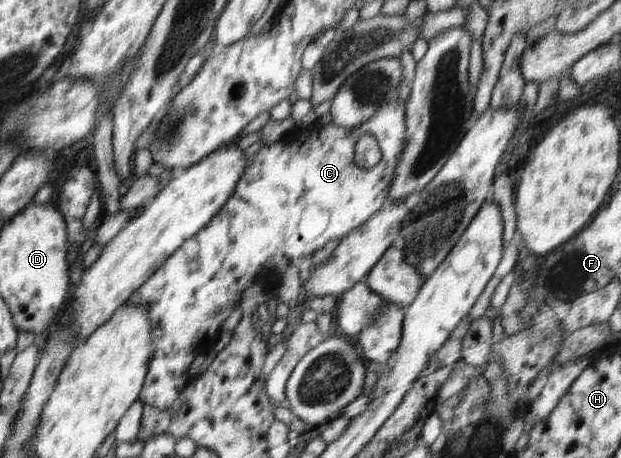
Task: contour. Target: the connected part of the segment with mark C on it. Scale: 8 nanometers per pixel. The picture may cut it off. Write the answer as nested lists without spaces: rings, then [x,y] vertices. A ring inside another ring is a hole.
[[[400,98],[396,101],[389,101],[380,109],[380,111],[378,111],[378,113],[376,113],[376,115],[374,115],[374,117],[370,117],[368,121],[364,121],[361,125],[349,129],[332,123],[326,124],[325,126],[316,126],[316,122],[317,119],[308,127],[294,125],[284,138],[280,138],[273,144],[268,144],[260,148],[260,150],[254,154],[252,161],[248,160],[245,167],[245,173],[242,174],[241,180],[235,185],[234,194],[232,194],[230,200],[220,208],[220,211],[212,218],[212,221],[209,221],[209,223],[196,233],[194,237],[183,240],[182,245],[180,245],[174,253],[171,253],[171,256],[167,261],[164,264],[159,265],[158,269],[155,269],[155,272],[138,289],[135,289],[134,293],[131,293],[130,297],[125,301],[125,303],[141,303],[141,305],[145,305],[145,307],[147,307],[147,312],[149,313],[150,333],[153,339],[153,354],[149,363],[148,373],[144,378],[142,391],[140,391],[139,395],[139,400],[143,404],[150,405],[159,411],[165,411],[170,409],[178,398],[180,398],[180,394],[184,392],[187,382],[191,380],[190,378],[186,379],[185,373],[188,373],[189,367],[198,354],[203,353],[212,347],[214,339],[219,335],[221,330],[223,330],[222,325],[224,325],[224,321],[232,315],[232,311],[236,311],[236,309],[239,308],[244,289],[249,285],[252,285],[254,287],[263,288],[266,292],[272,294],[278,293],[277,286],[280,285],[280,276],[282,276],[288,267],[300,265],[302,261],[311,257],[314,251],[322,249],[322,247],[331,239],[342,239],[343,237],[346,237],[353,229],[360,227],[364,222],[370,219],[370,217],[372,217],[385,203],[388,196],[388,189],[395,176],[395,169],[397,168],[403,145],[405,145],[405,102]],[[319,127],[320,131],[314,133],[313,129]],[[364,134],[373,135],[377,139],[379,148],[381,149],[381,160],[372,167],[372,169],[367,169],[365,171],[362,167],[358,167],[354,161],[356,142]],[[274,275],[278,276],[278,278],[273,281],[272,277]]]

